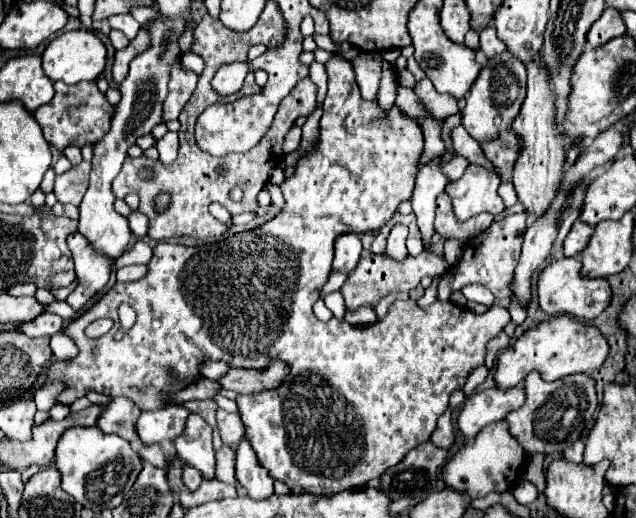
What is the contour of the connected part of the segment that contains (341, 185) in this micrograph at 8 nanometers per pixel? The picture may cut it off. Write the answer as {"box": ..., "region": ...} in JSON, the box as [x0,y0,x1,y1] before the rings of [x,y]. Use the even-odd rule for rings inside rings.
{"box":[44,52,510,494],"region":[[[334,52],[332,58],[326,62],[326,72],[328,72],[328,94],[323,102],[322,120],[320,120],[320,142],[314,150],[314,154],[302,158],[298,162],[296,174],[292,178],[288,178],[280,188],[284,194],[284,208],[280,214],[276,214],[272,220],[264,222],[262,226],[248,230],[248,232],[238,232],[232,236],[226,236],[222,240],[210,242],[210,244],[202,244],[202,246],[182,246],[182,244],[172,244],[172,242],[158,242],[154,246],[154,254],[152,260],[148,262],[148,274],[140,280],[134,282],[116,282],[96,304],[92,304],[84,314],[80,314],[76,320],[72,320],[64,334],[70,336],[76,346],[78,346],[78,356],[72,360],[54,360],[48,368],[46,368],[46,380],[44,384],[52,384],[52,382],[62,382],[64,388],[58,392],[56,396],[56,404],[66,404],[70,406],[76,398],[86,396],[88,392],[102,392],[108,396],[128,396],[138,408],[142,410],[156,410],[160,406],[164,406],[162,402],[162,394],[168,392],[178,392],[184,386],[188,386],[190,382],[196,380],[198,374],[198,364],[206,362],[206,360],[222,360],[228,366],[242,366],[242,368],[252,368],[252,370],[266,370],[268,364],[272,360],[282,360],[286,362],[286,366],[290,368],[288,378],[276,388],[276,390],[264,390],[262,394],[238,394],[236,396],[236,404],[242,416],[242,422],[246,426],[246,436],[260,460],[260,464],[264,468],[270,470],[270,476],[276,480],[282,480],[290,486],[290,490],[294,494],[336,494],[340,490],[348,490],[348,488],[362,488],[370,478],[380,478],[380,474],[388,468],[394,466],[396,462],[400,462],[404,458],[404,454],[408,454],[408,450],[416,448],[418,444],[426,442],[430,438],[430,434],[436,428],[438,418],[444,414],[446,406],[448,406],[448,398],[450,394],[464,386],[466,376],[470,370],[474,370],[476,366],[484,364],[484,354],[486,354],[486,342],[496,336],[510,320],[508,310],[500,308],[500,306],[492,306],[488,308],[486,314],[474,314],[468,308],[462,306],[454,306],[452,302],[442,302],[436,300],[434,304],[420,308],[416,304],[416,300],[394,300],[388,308],[388,314],[382,320],[376,320],[370,326],[352,326],[346,320],[339,320],[332,317],[328,322],[320,322],[314,312],[312,306],[314,302],[320,298],[320,290],[326,284],[330,270],[332,270],[332,258],[334,258],[334,238],[338,238],[344,232],[372,232],[372,230],[380,230],[398,210],[398,206],[406,200],[412,198],[412,190],[414,190],[414,180],[416,180],[416,172],[420,166],[420,156],[424,150],[424,138],[420,134],[420,126],[416,126],[416,122],[410,122],[408,118],[404,118],[404,114],[400,114],[400,110],[396,110],[396,106],[384,114],[384,110],[380,110],[380,106],[376,106],[376,102],[366,102],[360,96],[360,88],[356,84],[356,74],[352,64],[340,54]],[[122,302],[128,302],[134,310],[136,310],[136,322],[134,326],[122,336],[120,342],[114,340],[114,334],[118,330],[118,306]],[[98,318],[112,318],[114,320],[114,328],[104,334],[98,340],[90,340],[84,336],[84,328],[98,320]]]}

